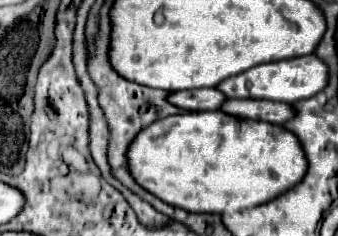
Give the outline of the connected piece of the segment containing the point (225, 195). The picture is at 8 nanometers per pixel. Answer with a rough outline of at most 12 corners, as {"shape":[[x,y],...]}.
{"shape":[[223,111],[159,119],[131,175],[191,213],[235,213],[309,167],[283,125]]}

